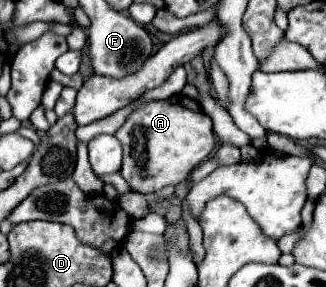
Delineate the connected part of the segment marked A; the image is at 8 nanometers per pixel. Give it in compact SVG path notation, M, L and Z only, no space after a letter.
M174 95L164 101L148 101L140 105L114 135L124 147L120 173L130 189L138 193L156 193L166 185L182 183L190 171L212 155L216 147L210 117L186 95Z

